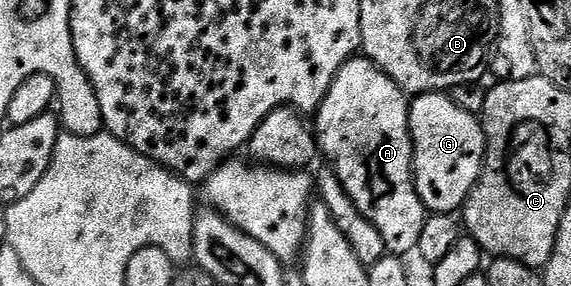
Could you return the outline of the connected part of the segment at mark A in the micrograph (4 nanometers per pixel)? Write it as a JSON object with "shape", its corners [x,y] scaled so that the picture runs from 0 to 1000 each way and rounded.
{"shape":[[[620,192],[601,220],[601,234],[594,234],[552,399],[557,524],[576,559],[571,566],[588,598],[608,682],[615,682],[615,710],[622,710],[634,752],[657,780],[657,808],[671,822],[676,888],[701,902],[729,874],[748,755],[744,717],[734,696],[723,636],[723,476],[716,469],[716,374],[711,329],[655,213],[637,192]]]}

